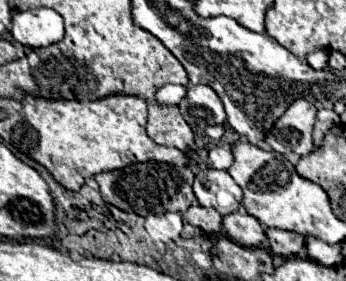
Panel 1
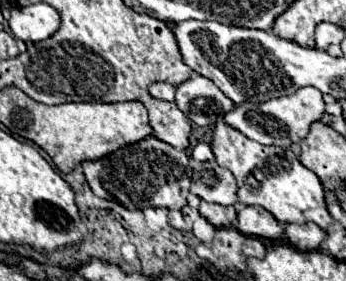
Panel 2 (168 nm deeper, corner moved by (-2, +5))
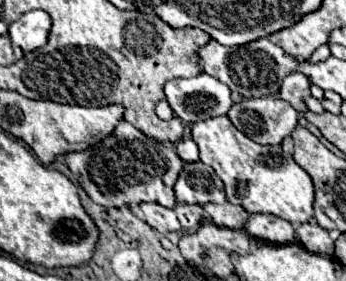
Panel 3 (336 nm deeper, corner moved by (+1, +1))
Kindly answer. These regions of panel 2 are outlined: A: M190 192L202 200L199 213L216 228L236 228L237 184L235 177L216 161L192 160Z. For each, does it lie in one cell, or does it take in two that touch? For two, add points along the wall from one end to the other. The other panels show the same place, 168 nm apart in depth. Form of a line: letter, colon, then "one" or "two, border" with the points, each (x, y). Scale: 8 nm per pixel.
A: two, border (202, 201), (206, 200), (218, 204), (236, 206)

